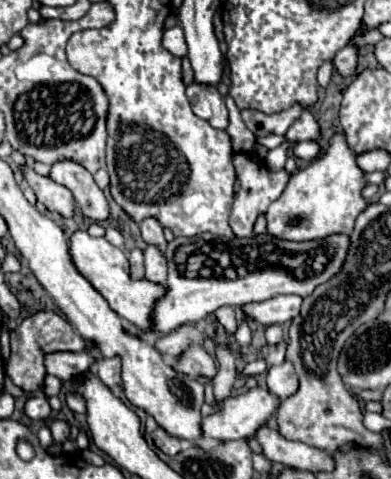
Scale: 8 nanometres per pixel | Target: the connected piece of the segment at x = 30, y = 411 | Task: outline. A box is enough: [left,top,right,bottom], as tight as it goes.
[24,394,50,420]

